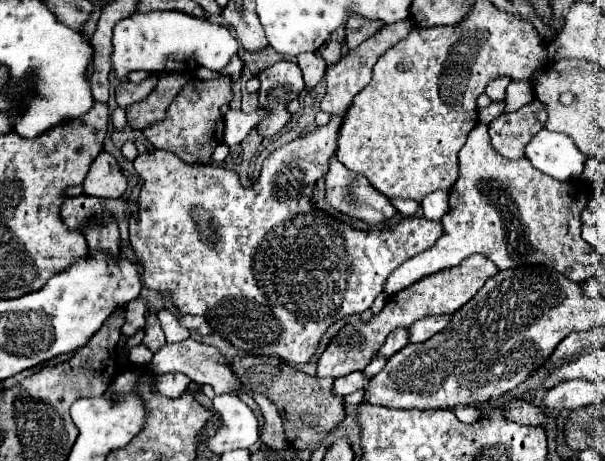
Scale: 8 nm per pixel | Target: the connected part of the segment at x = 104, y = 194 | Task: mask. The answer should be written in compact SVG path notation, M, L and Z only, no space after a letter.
M103 150L91 164L85 180L83 180L83 192L89 196L101 196L101 198L117 198L125 192L127 180L119 170L117 160Z

